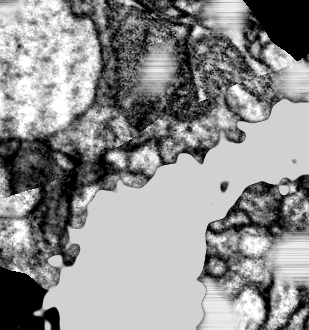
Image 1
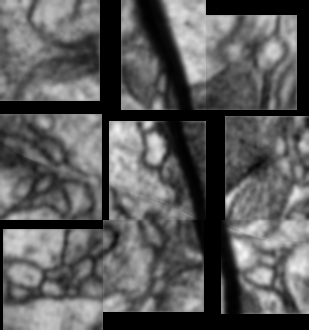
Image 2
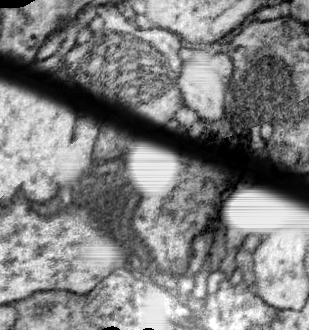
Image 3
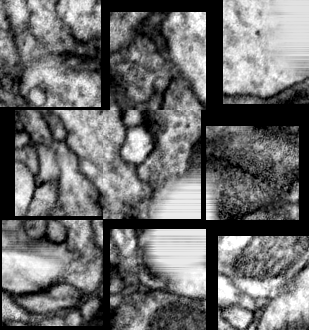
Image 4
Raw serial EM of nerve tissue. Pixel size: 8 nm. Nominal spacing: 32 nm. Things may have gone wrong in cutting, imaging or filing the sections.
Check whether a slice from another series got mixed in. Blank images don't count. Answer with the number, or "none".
none

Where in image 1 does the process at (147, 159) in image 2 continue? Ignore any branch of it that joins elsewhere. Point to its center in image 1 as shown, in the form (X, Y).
(146, 159)

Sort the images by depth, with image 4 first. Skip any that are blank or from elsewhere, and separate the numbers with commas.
4, 2, 1, 3

